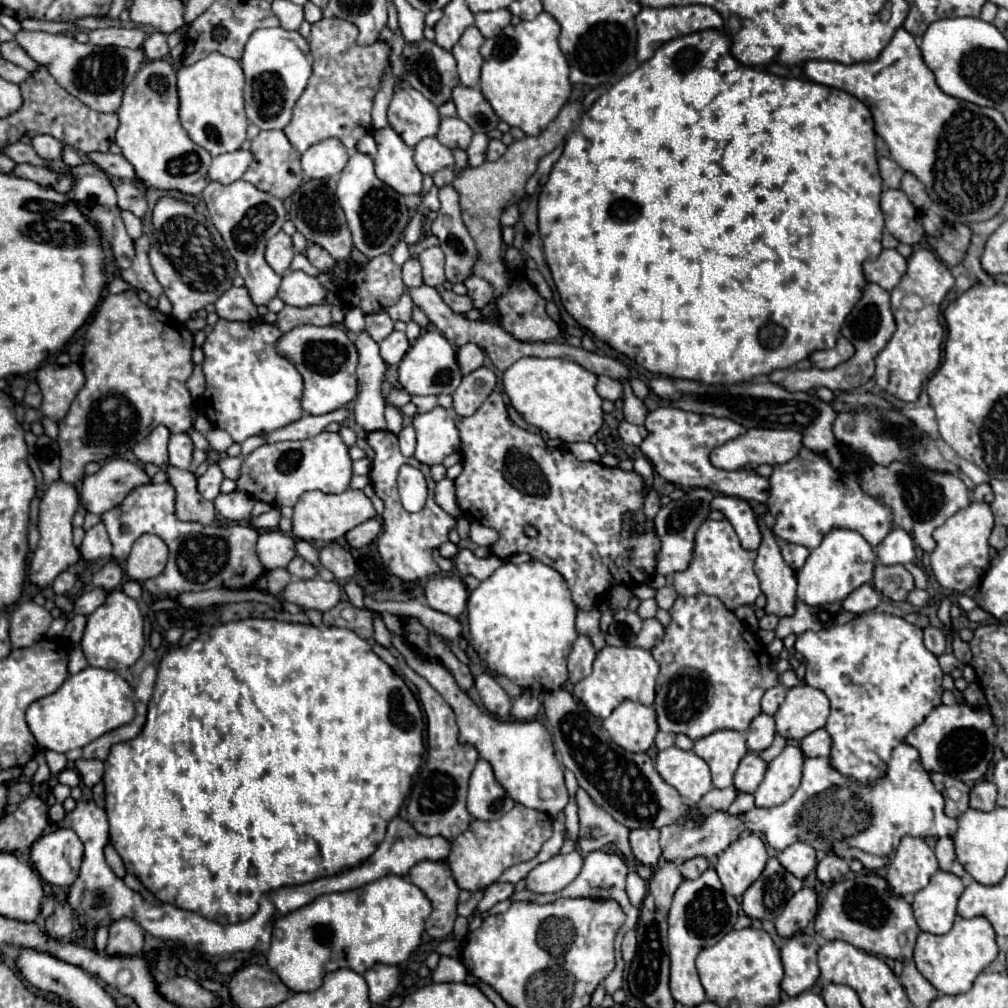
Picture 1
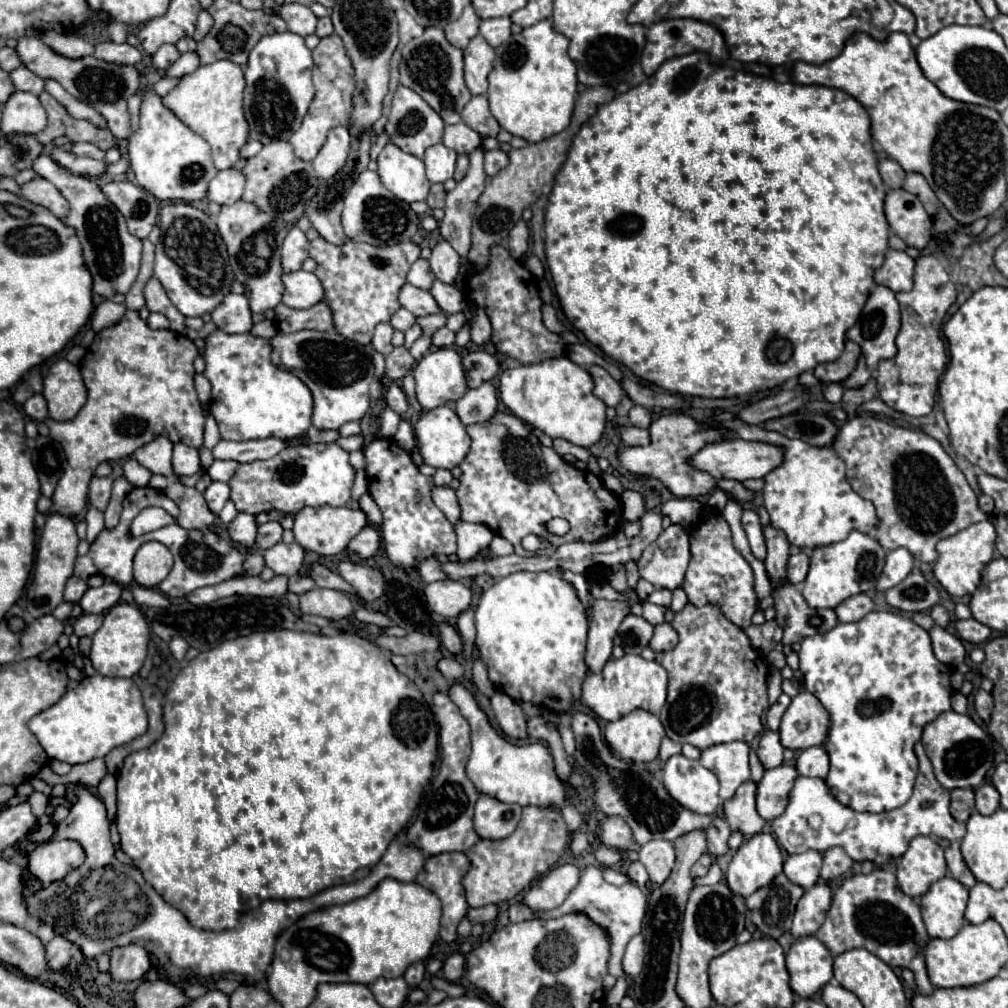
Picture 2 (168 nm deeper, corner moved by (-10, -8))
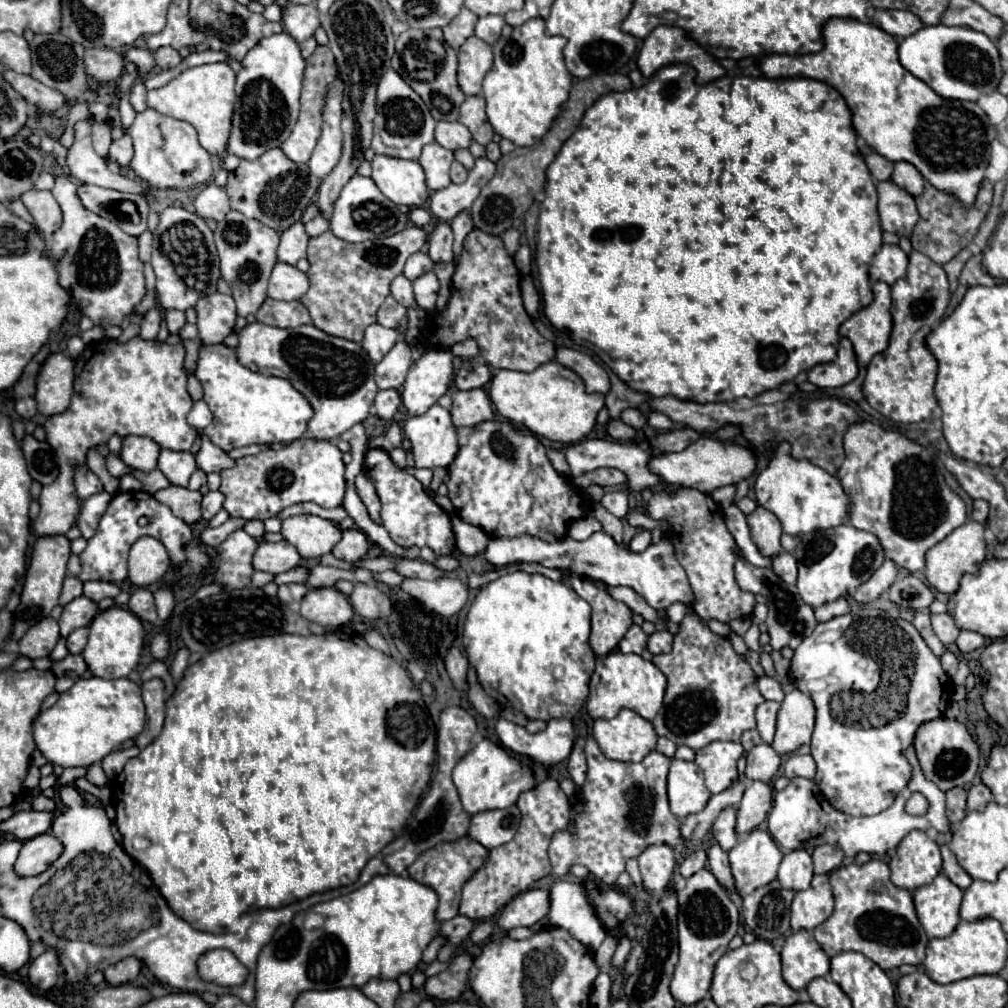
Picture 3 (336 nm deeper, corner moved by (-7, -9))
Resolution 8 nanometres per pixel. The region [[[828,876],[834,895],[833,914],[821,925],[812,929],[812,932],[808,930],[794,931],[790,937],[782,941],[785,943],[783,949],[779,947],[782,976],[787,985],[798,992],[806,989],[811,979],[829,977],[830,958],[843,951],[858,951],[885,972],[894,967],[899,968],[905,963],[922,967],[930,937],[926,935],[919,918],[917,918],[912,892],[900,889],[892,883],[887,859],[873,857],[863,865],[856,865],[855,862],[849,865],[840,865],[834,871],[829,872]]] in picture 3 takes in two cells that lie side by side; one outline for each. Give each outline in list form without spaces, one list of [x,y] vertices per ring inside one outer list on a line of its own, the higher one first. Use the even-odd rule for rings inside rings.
[[[873,857],[863,865],[855,862],[840,865],[828,876],[834,895],[834,911],[812,929],[812,935],[828,957],[843,951],[858,951],[885,972],[905,963],[922,967],[930,937],[917,918],[912,892],[892,883],[887,859]]]
[[[808,930],[794,931],[790,937],[782,941],[785,943],[783,949],[779,947],[780,959],[782,964],[782,976],[787,985],[800,991],[806,989],[809,981],[817,977],[829,977],[830,957],[821,949],[812,932]]]

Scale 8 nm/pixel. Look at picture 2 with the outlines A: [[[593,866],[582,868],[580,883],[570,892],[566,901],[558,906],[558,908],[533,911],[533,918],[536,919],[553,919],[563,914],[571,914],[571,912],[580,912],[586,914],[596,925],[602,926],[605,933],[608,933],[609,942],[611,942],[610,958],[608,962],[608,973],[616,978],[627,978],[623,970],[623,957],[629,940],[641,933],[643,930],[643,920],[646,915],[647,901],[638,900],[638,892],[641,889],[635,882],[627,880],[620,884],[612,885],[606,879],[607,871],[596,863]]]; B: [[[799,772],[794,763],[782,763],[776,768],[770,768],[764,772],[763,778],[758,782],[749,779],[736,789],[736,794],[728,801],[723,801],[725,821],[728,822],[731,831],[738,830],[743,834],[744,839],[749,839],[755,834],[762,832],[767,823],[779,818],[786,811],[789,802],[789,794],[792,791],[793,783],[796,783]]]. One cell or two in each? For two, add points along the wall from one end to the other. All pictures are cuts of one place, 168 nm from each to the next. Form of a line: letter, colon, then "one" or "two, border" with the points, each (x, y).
A: one
B: two, border (758, 783), (755, 793), (755, 806), (757, 813), (767, 822)

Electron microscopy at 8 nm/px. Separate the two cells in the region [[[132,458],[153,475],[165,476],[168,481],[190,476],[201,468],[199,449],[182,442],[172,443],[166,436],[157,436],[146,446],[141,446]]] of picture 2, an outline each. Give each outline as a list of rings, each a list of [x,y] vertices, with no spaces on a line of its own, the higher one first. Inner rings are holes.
[[[157,436],[152,442],[138,448],[132,458],[148,468],[153,475],[165,476],[168,481],[176,478],[172,467],[173,443],[166,436]]]
[[[182,442],[173,443],[172,467],[177,477],[190,476],[201,468],[199,449]]]

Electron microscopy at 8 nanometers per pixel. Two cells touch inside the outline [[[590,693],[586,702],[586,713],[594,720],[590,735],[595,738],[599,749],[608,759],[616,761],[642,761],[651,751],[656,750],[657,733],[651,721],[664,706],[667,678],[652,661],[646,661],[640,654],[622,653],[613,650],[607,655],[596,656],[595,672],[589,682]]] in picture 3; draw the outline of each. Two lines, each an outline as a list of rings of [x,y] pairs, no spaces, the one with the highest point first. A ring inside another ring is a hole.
[[[613,650],[607,655],[596,656],[595,672],[589,682],[590,693],[586,702],[586,713],[593,720],[596,719],[613,719],[621,709],[631,709],[647,719],[653,721],[656,715],[664,706],[664,696],[667,688],[667,678],[652,661],[646,661],[640,654],[622,653],[622,651]]]
[[[621,709],[613,719],[596,719],[590,735],[608,759],[642,761],[656,750],[658,741],[653,725],[631,709]]]

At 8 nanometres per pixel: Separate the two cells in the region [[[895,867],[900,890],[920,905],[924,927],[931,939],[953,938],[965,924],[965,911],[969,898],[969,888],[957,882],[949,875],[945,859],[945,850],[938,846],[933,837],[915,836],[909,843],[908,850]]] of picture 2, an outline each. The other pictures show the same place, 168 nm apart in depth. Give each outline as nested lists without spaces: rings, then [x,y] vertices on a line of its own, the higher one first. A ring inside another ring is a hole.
[[[915,836],[895,864],[900,890],[915,900],[921,899],[934,882],[949,875],[945,850],[933,837]]]
[[[951,875],[940,878],[917,900],[924,927],[931,939],[953,938],[965,924],[969,888]]]

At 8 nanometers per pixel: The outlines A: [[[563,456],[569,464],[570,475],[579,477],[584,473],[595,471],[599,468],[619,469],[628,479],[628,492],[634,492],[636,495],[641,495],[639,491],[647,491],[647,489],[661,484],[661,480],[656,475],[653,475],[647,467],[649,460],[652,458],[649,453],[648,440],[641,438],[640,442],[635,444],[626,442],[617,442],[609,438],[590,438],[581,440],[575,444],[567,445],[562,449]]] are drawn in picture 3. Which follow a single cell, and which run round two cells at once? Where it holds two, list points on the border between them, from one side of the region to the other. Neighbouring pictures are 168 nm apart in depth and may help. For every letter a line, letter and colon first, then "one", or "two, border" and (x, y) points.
A: one

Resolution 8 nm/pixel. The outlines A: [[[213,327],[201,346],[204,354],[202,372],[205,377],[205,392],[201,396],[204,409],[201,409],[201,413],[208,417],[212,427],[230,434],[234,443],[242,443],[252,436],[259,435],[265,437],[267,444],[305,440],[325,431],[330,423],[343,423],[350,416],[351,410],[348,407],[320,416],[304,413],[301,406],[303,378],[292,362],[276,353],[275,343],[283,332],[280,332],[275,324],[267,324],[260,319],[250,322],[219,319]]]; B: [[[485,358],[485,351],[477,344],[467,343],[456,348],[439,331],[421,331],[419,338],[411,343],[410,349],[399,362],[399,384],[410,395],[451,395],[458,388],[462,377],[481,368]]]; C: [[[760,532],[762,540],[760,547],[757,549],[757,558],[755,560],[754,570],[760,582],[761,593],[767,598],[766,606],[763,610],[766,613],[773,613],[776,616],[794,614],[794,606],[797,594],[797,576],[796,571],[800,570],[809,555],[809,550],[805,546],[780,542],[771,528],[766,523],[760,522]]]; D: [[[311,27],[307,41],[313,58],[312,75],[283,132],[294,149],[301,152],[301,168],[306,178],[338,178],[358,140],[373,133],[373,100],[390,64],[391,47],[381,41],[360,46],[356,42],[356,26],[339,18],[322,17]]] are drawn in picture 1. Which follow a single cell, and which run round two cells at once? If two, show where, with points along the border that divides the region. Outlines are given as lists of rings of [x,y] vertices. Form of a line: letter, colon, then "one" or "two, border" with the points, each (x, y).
A: two, border (305, 414), (284, 425), (263, 435)
B: two, border (456, 348), (457, 366), (462, 376)
C: two, border (781, 544), (780, 553), (783, 559), (795, 571)
D: two, border (301, 153), (314, 142), (333, 136), (350, 153)

